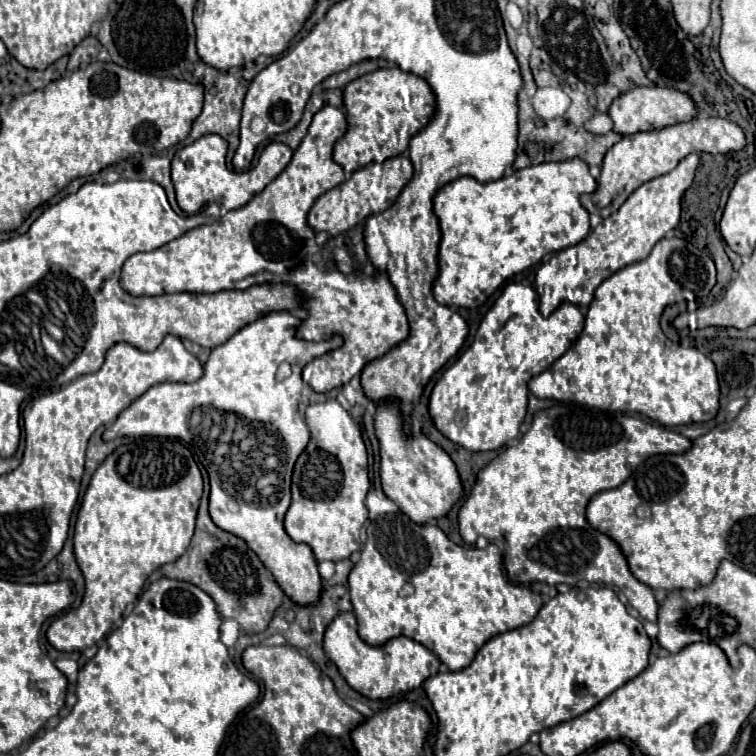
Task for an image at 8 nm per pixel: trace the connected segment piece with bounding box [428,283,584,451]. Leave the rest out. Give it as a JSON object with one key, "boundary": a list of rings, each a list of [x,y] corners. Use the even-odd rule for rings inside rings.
{"boundary":[[[510,283],[496,299],[494,307],[482,319],[472,345],[442,373],[430,395],[430,415],[436,429],[450,441],[470,451],[494,451],[518,437],[520,423],[526,415],[528,381],[546,371],[580,335],[584,315],[572,303],[560,305],[548,319],[544,319],[536,305],[536,291],[522,283]]]}

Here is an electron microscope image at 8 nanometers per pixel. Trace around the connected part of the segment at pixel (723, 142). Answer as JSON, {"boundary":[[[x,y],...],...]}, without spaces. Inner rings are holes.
{"boundary":[[[698,117],[698,119],[676,123],[664,129],[626,135],[606,153],[602,163],[602,175],[598,179],[598,188],[590,194],[590,198],[599,208],[608,206],[610,211],[616,211],[632,191],[636,191],[642,183],[654,177],[670,173],[686,155],[694,151],[698,153],[706,151],[712,155],[740,151],[744,145],[746,145],[746,137],[740,125],[722,117],[706,117],[706,119]]]}

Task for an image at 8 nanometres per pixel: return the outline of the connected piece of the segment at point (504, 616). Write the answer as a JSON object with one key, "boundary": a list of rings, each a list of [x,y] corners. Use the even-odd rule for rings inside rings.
{"boundary":[[[404,513],[368,521],[362,559],[350,571],[348,587],[358,619],[358,633],[366,643],[382,645],[392,637],[406,635],[432,649],[450,671],[468,667],[476,651],[490,637],[528,625],[542,607],[542,597],[530,587],[504,579],[498,545],[490,543],[486,549],[464,549],[452,543],[436,523],[418,525]]]}

